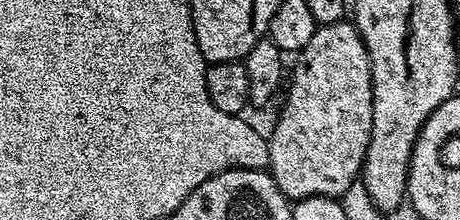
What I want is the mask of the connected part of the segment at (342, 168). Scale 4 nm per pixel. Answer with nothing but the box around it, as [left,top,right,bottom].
[267,22,373,201]

